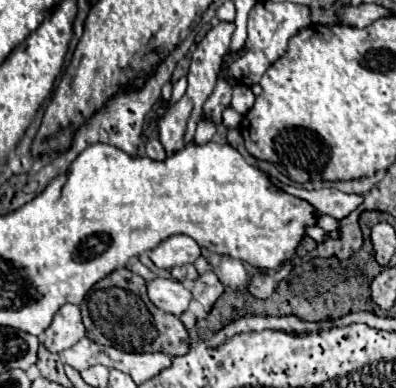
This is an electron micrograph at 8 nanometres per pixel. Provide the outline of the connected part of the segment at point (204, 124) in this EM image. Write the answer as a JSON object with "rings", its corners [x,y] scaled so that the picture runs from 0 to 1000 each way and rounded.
{"rings":[[[510,309],[495,330],[495,351],[490,351],[490,366],[495,371],[520,371],[540,356],[545,345],[545,320],[535,309]]]}

